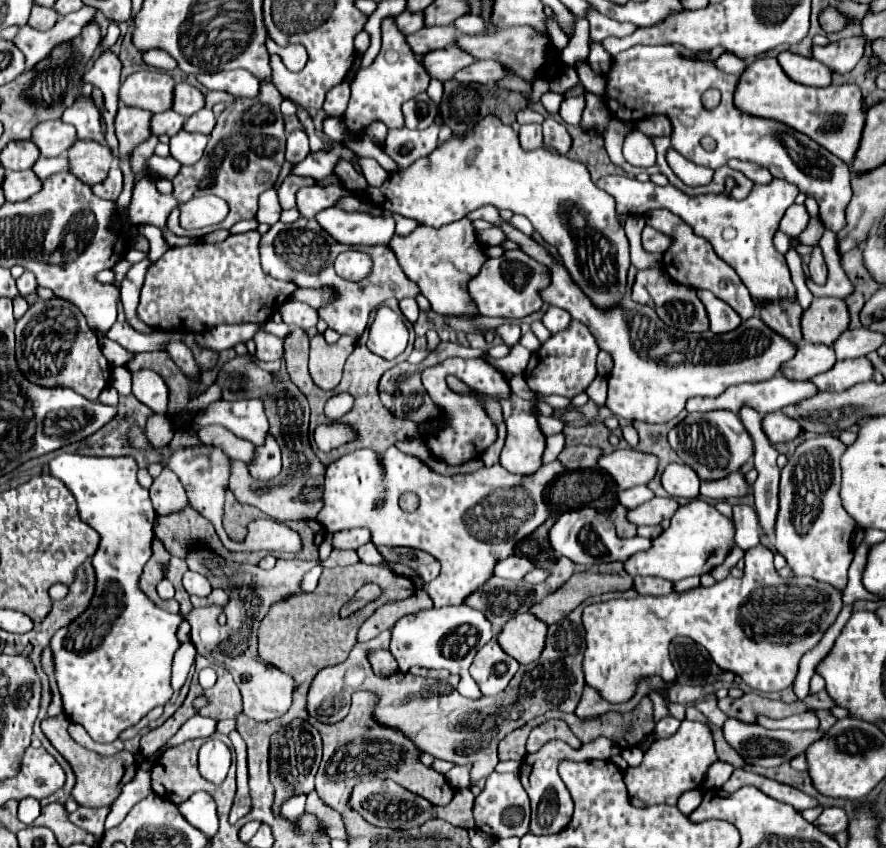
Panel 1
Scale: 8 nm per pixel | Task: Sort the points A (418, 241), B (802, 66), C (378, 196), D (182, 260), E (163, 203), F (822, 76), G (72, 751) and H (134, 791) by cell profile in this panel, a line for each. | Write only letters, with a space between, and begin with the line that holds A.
A
B F
C
D
E
G
H

